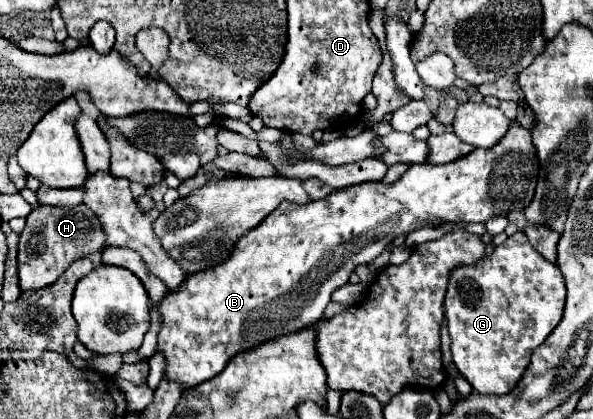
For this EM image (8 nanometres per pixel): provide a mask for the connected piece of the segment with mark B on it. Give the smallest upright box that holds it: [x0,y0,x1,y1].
[156,120,538,390]

